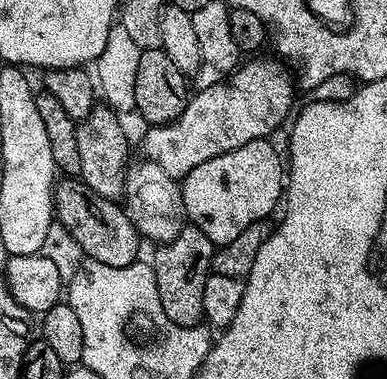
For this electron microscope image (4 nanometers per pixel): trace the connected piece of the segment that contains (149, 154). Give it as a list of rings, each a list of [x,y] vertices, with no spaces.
[[[260,58],[249,59],[252,60],[249,64],[241,63],[220,84],[193,91],[178,119],[149,127],[144,136],[143,159],[156,163],[170,178],[180,182],[186,174],[190,174],[194,166],[210,158],[220,156],[223,152],[238,150],[238,146],[246,146],[246,142],[271,137],[271,132],[284,119],[287,121],[293,111],[294,76],[279,64],[279,59],[256,59]]]

